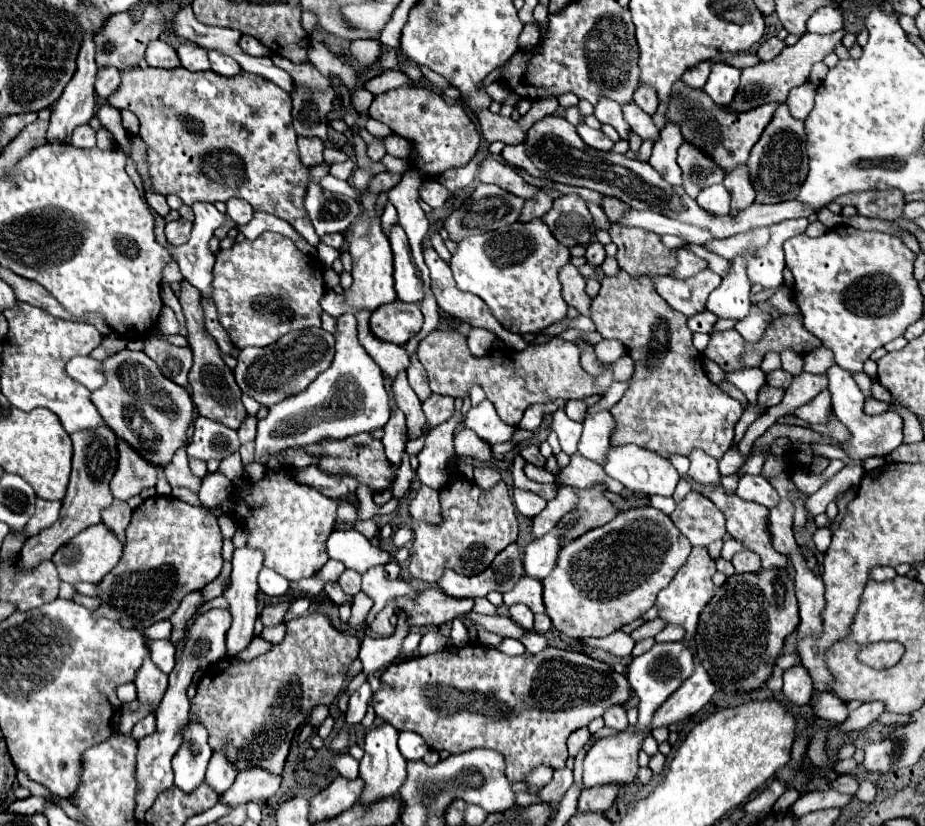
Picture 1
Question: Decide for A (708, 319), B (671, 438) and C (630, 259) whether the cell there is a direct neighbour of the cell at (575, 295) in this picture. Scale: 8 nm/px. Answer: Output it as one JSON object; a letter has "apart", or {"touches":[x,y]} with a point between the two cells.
{"A":"apart","B":{"touches":[589,307]},"C":"apart"}

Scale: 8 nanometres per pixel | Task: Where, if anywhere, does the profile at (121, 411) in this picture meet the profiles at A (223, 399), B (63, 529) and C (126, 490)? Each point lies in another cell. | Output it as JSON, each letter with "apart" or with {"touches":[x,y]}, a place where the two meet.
{"A":{"touches":[190,395]},"B":{"touches":[111,430]},"C":{"touches":[140,452]}}

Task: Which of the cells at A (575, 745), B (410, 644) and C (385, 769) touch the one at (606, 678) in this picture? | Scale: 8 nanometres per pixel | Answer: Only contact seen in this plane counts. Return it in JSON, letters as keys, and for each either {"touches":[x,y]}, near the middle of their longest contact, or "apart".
{"A":{"touches":[569,735]},"B":{"touches":[407,657]},"C":{"touches":[392,725]}}

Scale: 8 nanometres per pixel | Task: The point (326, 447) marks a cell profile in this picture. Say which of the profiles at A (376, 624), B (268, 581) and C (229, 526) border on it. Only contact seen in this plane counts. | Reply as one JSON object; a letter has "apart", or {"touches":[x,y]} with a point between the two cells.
{"A":"apart","B":"apart","C":"apart"}

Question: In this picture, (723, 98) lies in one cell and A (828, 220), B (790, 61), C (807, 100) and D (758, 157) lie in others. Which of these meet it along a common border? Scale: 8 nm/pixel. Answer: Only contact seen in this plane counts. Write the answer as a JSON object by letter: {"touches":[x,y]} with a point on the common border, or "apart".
{"A":"apart","B":{"touches":[737,88]},"C":"apart","D":"apart"}

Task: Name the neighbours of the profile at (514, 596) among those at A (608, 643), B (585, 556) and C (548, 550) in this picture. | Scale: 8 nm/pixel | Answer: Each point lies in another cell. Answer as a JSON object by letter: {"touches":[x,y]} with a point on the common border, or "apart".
{"A":"apart","B":{"touches":[542,596]},"C":{"touches":[533,577]}}

